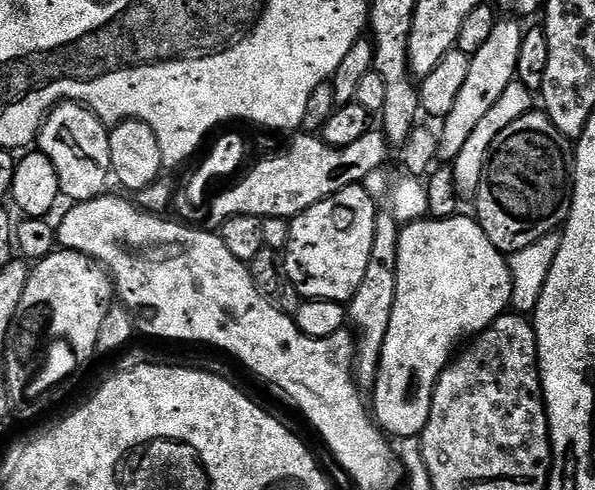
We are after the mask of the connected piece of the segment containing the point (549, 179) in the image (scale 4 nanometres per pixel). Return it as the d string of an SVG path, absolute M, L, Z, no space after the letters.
M530 112L519 116L519 120L515 120L515 124L510 124L507 128L503 128L503 132L499 132L499 136L495 136L495 140L491 140L491 148L487 152L487 164L483 164L483 180L479 180L479 188L477 189L477 197L475 199L477 214L475 213L475 220L483 228L483 232L487 232L487 240L491 240L491 244L495 244L495 248L499 248L502 254L508 256L519 252L523 248L535 244L535 240L560 231L564 227L565 220L569 217L569 206L573 202L574 161L575 150L571 145L570 139L562 136L559 128L555 128L555 124L551 124L551 120L544 112Z

